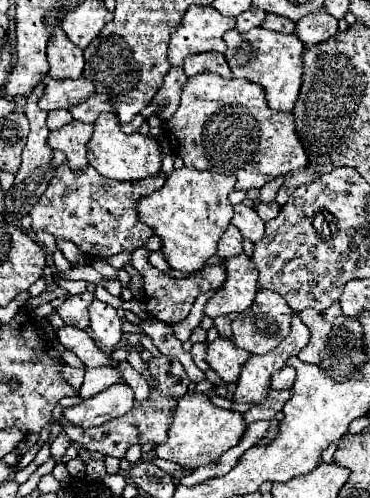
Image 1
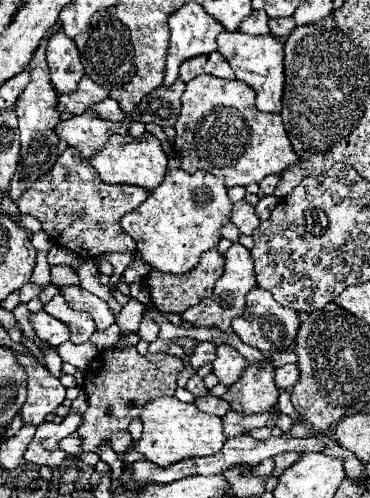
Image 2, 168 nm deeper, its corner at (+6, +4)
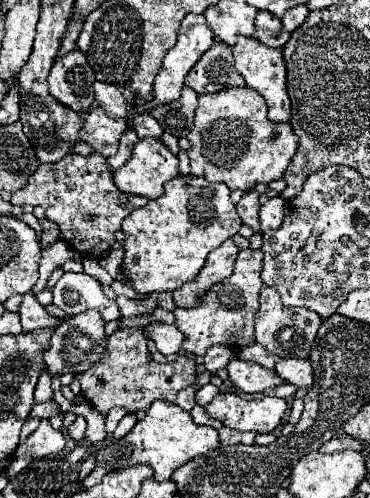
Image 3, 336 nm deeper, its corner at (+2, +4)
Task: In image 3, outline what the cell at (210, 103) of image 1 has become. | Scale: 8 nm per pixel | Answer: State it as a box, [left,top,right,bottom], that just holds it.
[187,86,297,192]

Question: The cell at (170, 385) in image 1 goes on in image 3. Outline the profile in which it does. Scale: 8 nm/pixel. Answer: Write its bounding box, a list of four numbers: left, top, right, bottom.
[79,326,195,416]

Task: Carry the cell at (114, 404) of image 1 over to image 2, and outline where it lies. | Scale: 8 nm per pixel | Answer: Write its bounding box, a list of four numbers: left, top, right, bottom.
[23,414,83,466]

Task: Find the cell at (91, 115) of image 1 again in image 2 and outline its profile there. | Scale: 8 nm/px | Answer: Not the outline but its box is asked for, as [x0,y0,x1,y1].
[91,98,129,122]

